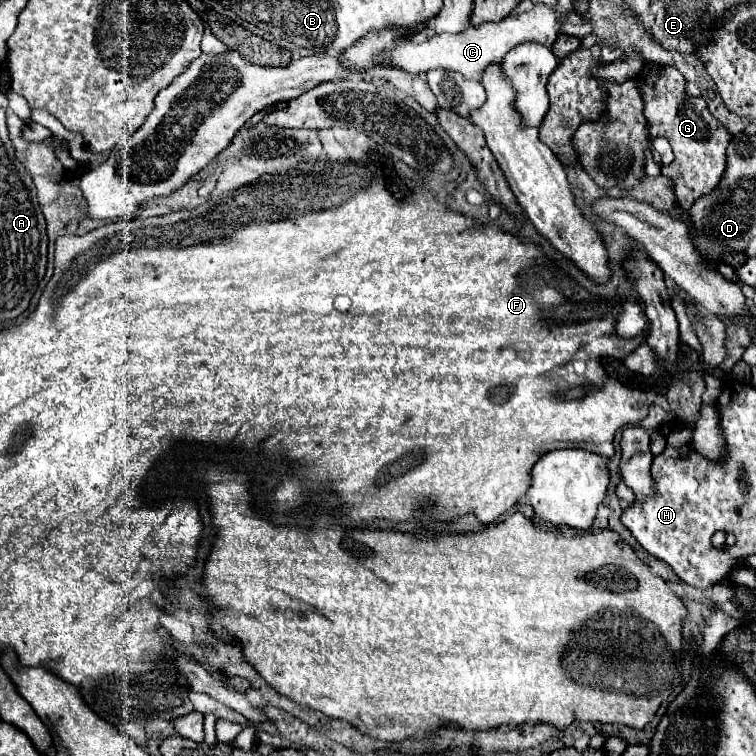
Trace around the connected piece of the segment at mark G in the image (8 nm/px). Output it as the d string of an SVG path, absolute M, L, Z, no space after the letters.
M663 65L660 73L641 74L640 89L644 99L644 115L650 123L650 137L666 137L674 151L674 161L662 167L662 173L674 181L676 199L684 211L696 203L696 199L710 195L724 177L726 171L726 147L732 139L728 129L708 111L704 99L686 97L684 76L670 65Z

